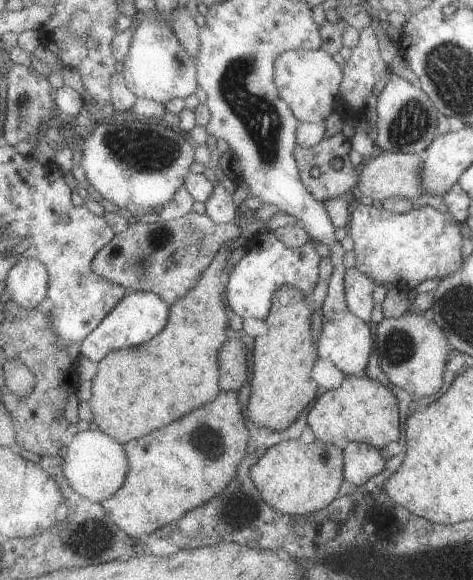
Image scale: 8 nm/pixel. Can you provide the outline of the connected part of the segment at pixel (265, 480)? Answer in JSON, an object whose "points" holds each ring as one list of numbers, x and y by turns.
{"points":[[291,439,273,445,252,468,252,477,266,501,286,515,308,515,339,498,344,478,344,449,319,439,312,443]]}

